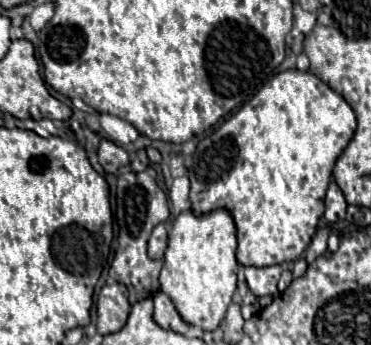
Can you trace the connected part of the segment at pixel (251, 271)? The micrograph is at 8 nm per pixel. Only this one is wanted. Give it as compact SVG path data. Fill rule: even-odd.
M271 265L271 267L245 267L245 279L253 295L257 297L275 297L277 291L277 281L281 277L281 265Z

